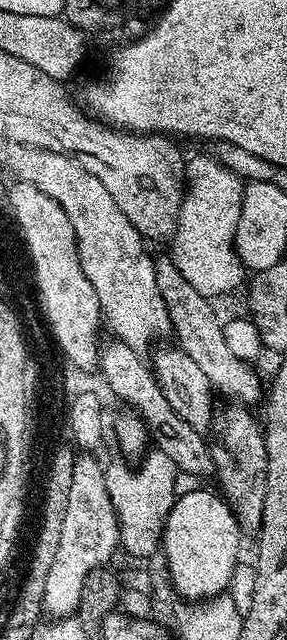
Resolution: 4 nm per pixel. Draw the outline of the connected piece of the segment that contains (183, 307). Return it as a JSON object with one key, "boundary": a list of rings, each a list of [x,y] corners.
{"boundary":[[[159,257],[154,263],[156,276],[156,288],[160,288],[160,296],[168,308],[170,328],[176,345],[188,356],[192,356],[193,362],[208,376],[211,386],[219,395],[227,394],[227,399],[238,404],[250,404],[263,397],[264,382],[258,379],[258,374],[253,370],[251,363],[240,356],[232,356],[228,349],[228,343],[224,341],[222,322],[216,311],[210,307],[211,299],[205,294],[196,292],[192,284],[184,276],[180,276],[180,270],[169,257]]]}

